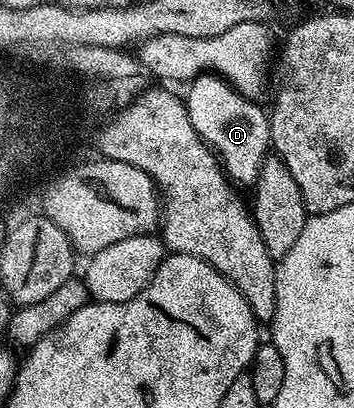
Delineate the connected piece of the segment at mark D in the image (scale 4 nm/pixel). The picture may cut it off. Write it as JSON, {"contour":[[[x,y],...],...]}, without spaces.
{"contour":[[[209,73],[199,74],[187,83],[184,107],[188,110],[190,122],[194,124],[194,132],[198,132],[204,143],[216,153],[217,158],[224,165],[224,172],[232,179],[233,183],[241,187],[251,187],[258,180],[260,169],[264,161],[270,156],[272,145],[272,123],[267,109],[264,110],[259,105],[259,101],[242,96],[236,89],[220,75]]]}

